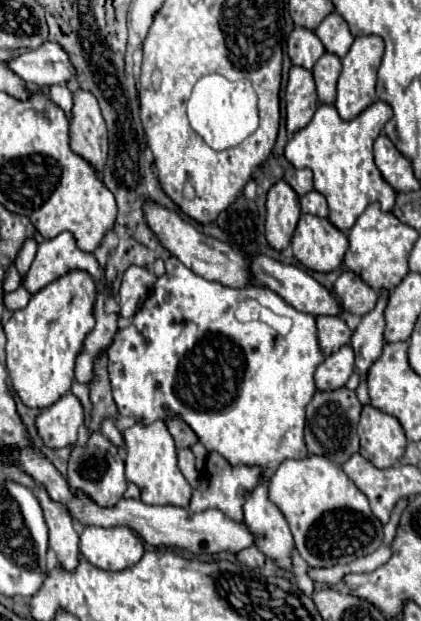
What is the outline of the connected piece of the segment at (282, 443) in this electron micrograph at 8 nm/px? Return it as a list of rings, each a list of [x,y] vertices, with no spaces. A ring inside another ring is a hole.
[[[170,257],[166,259],[166,273],[158,277],[152,295],[132,317],[132,323],[116,333],[108,357],[112,395],[120,415],[134,417],[138,423],[154,423],[156,419],[170,421],[172,417],[180,417],[192,427],[200,443],[210,453],[216,451],[232,465],[260,467],[264,471],[264,479],[246,497],[244,523],[254,535],[264,535],[264,539],[258,541],[258,549],[268,559],[276,559],[282,569],[290,569],[294,539],[286,517],[268,499],[268,481],[284,459],[304,459],[308,455],[304,443],[306,405],[316,393],[314,371],[324,361],[316,339],[314,317],[296,311],[266,287],[248,285],[244,289],[232,289],[196,275],[176,257]],[[240,299],[256,299],[276,315],[290,317],[292,329],[286,335],[278,335],[266,325],[240,323],[236,319]]]

